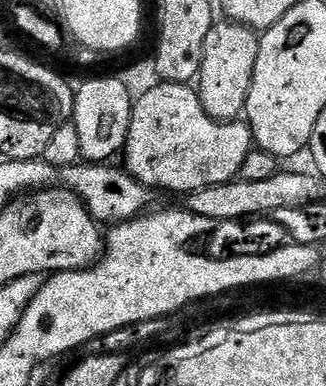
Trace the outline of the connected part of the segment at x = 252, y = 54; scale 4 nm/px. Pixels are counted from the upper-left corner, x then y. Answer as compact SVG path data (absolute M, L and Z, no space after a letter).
M229 20L215 21L208 40L204 40L204 60L196 79L198 99L220 122L237 119L246 109L250 81L256 68L259 35L246 25Z

